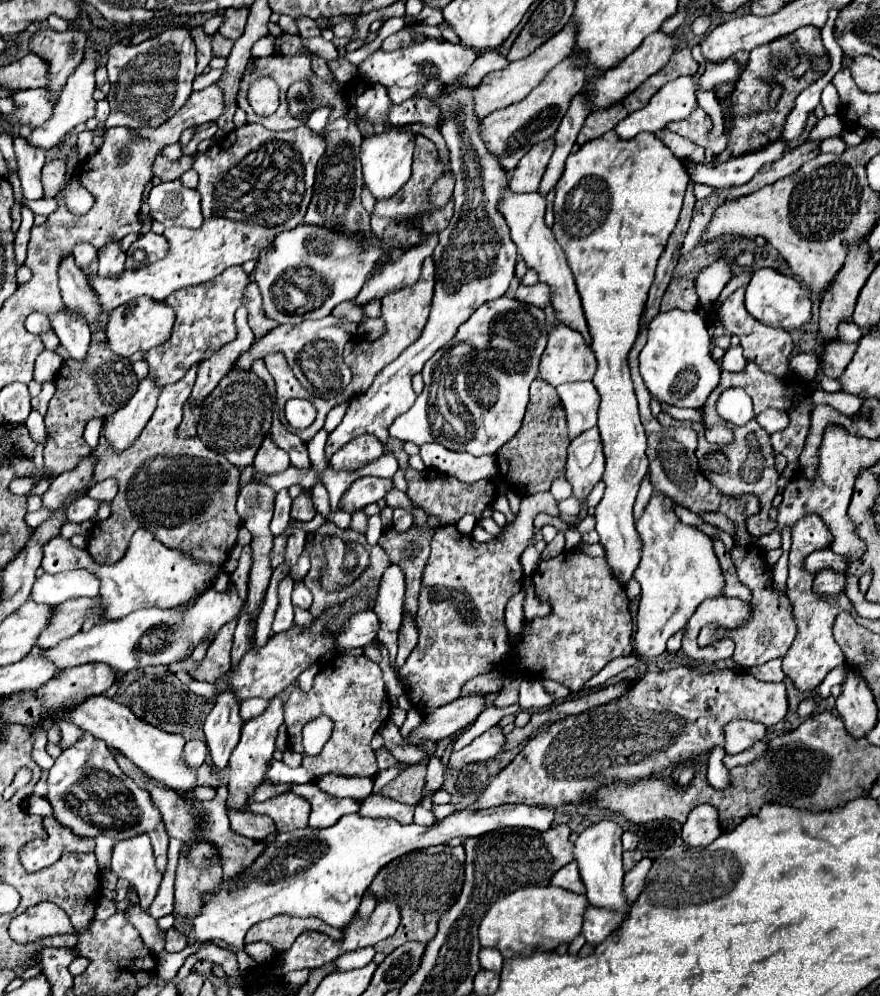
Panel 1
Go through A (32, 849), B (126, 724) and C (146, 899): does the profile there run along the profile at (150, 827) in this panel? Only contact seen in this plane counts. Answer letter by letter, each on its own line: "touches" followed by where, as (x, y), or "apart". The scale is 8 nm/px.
A: touches (70, 830)
B: touches (100, 739)
C: touches (151, 847)

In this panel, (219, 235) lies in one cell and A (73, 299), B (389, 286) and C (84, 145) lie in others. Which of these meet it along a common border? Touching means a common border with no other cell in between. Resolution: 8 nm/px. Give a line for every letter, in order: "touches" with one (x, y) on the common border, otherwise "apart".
A: touches (95, 295)
B: apart
C: apart

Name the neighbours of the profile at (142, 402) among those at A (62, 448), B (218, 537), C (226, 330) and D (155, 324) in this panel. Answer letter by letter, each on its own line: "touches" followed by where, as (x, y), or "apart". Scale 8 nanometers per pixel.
A: touches (125, 404)
B: touches (138, 435)
C: touches (154, 383)
D: apart

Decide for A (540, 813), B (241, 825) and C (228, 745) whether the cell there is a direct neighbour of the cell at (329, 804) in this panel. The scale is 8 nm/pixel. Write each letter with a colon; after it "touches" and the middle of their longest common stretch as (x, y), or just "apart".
A: touches (334, 823)
B: apart
C: apart

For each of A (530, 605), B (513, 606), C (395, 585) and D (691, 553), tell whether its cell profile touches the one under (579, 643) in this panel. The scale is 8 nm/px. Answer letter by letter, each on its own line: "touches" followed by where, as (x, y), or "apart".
A: touches (541, 599)
B: touches (520, 631)
C: apart
D: touches (632, 645)

